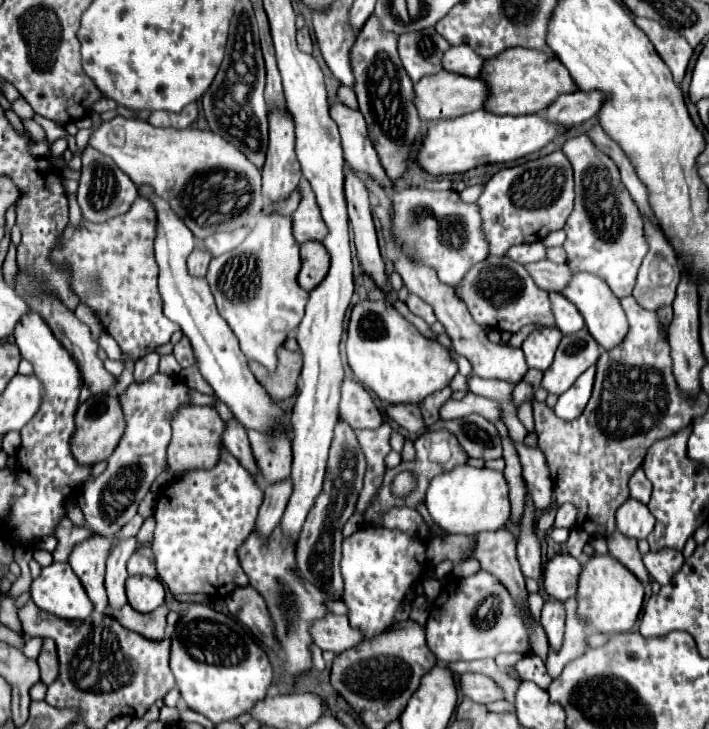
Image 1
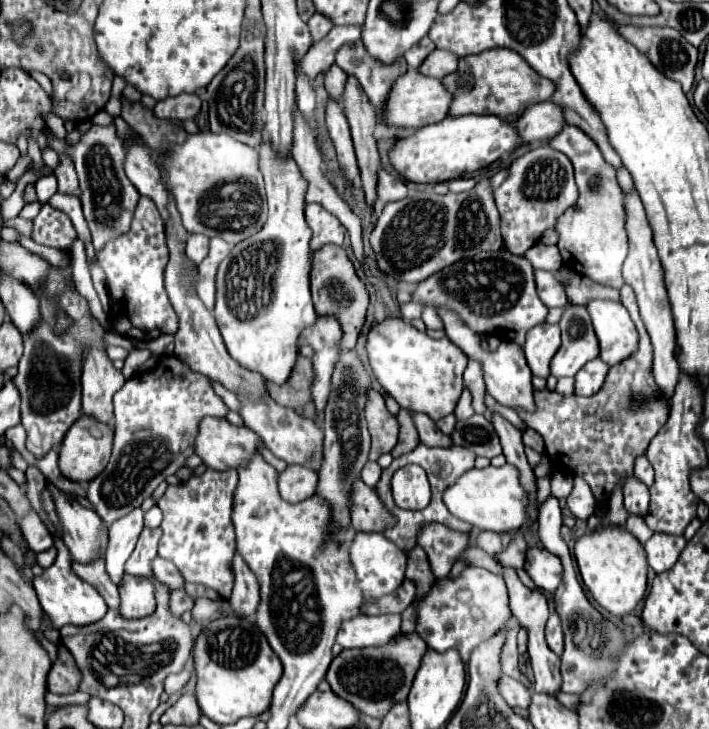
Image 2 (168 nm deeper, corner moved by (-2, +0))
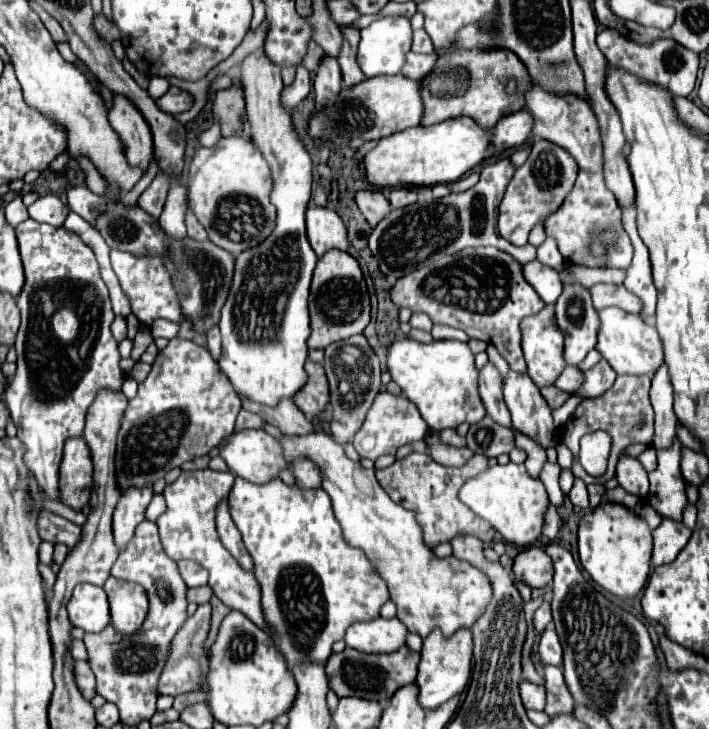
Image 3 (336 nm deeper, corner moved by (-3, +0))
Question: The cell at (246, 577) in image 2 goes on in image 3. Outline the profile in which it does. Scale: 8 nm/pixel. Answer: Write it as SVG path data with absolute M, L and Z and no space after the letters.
M227 497L217 505L217 531L219 531L221 543L239 561L239 565L247 571L253 571L253 561L251 561L251 557L249 557L249 553L243 545L241 533L235 527L235 523L231 521L231 515L229 515L229 509L227 509Z

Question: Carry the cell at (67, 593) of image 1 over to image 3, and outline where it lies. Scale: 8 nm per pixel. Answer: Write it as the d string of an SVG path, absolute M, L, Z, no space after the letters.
M89 583L77 585L67 603L67 611L71 623L87 633L99 633L109 625L107 593L101 587Z

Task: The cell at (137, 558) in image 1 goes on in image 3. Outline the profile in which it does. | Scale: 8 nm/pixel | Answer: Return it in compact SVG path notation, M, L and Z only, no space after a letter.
M179 561L179 571L189 587L207 585L207 571L201 565L195 565L193 561Z

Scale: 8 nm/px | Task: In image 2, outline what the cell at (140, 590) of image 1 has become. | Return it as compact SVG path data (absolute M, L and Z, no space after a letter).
M124 575L120 583L120 613L126 619L142 619L156 609L154 583L148 577Z

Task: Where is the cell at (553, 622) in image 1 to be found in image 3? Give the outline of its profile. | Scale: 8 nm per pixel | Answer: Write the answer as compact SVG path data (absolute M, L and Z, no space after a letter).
M547 625L547 629L541 635L539 655L541 655L543 665L555 665L555 667L563 665L563 651L561 651L561 643L557 639L553 625Z

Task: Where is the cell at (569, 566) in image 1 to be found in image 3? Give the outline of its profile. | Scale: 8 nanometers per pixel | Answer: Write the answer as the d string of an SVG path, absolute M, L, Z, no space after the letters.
M529 547L513 559L511 567L517 581L533 587L545 587L553 579L553 565L549 555L539 547Z

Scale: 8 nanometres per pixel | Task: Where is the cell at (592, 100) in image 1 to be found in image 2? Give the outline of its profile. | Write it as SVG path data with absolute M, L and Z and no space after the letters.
M552 101L532 105L516 121L518 133L524 143L552 139L564 129L564 125L564 109Z

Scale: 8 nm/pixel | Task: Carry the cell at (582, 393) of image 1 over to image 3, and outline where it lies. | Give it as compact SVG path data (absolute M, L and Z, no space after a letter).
M601 359L595 367L585 371L585 383L581 387L581 393L585 397L599 397L613 385L615 377L617 375L613 375L611 365L605 359Z

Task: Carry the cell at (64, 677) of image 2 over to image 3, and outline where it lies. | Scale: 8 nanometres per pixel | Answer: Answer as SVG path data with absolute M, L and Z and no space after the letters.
M75 661L75 681L79 685L79 691L87 701L91 701L97 691L95 691L95 675L91 673L91 667L87 661Z

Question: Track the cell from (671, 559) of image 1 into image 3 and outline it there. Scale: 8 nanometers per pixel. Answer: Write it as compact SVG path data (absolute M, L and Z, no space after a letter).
M661 521L661 525L653 531L653 557L651 563L665 565L671 563L679 551L687 545L691 537L691 529L687 529L681 521Z

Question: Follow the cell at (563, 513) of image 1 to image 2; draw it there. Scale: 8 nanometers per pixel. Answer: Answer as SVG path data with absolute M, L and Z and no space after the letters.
M574 477L574 489L568 495L566 505L568 505L570 513L576 519L582 519L582 521L586 521L594 513L594 505L596 503L594 503L594 497L592 497L592 491L590 491L590 487L582 479Z

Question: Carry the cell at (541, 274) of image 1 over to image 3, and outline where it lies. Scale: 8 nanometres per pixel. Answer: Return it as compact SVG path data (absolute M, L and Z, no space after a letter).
M599 283L591 287L591 297L595 309L605 309L605 307L619 307L627 313L641 313L641 301L639 297L631 295L623 285L611 285L611 283Z

